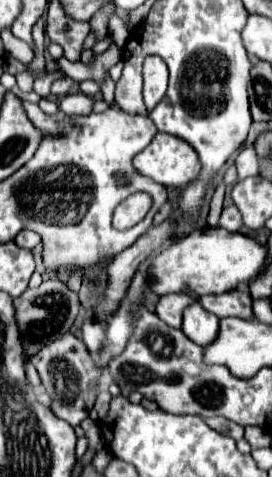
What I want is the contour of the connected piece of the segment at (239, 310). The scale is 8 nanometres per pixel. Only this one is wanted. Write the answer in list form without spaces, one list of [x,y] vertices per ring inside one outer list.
[[[234,289],[230,293],[222,295],[206,295],[198,299],[200,305],[214,313],[216,317],[240,317],[240,319],[252,319],[252,299],[250,293],[244,289]]]

